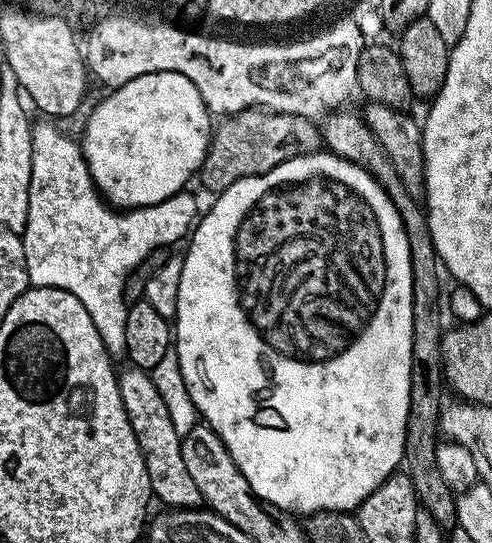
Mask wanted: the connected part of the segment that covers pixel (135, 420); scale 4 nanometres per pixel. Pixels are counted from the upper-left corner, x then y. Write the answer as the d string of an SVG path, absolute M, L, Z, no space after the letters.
M125 366L125 369L120 369L117 377L119 379L118 388L121 392L122 402L125 404L126 414L129 416L130 426L138 438L139 450L145 460L152 495L158 501L160 499L164 507L170 509L196 509L200 507L203 501L197 484L194 483L193 476L190 476L189 472L186 471L185 460L182 459L180 448L182 437L175 426L174 419L170 416L163 396L159 394L159 390L152 382L150 373L132 366Z

